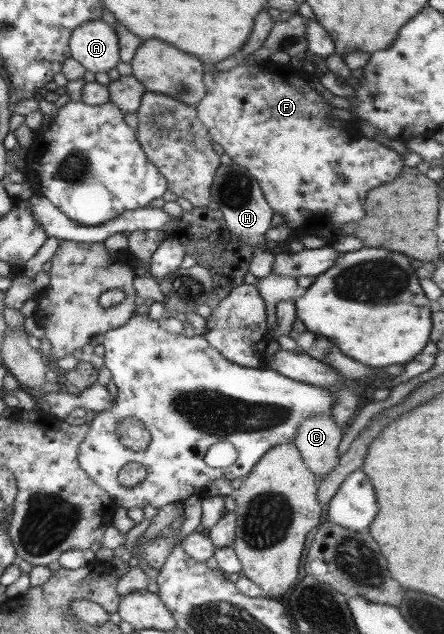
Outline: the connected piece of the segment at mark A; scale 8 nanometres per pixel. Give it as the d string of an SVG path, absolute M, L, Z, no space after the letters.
M88 21L72 29L68 48L71 53L70 57L91 73L107 73L120 61L118 58L118 37L115 37L115 31L109 25L105 25L103 21Z

